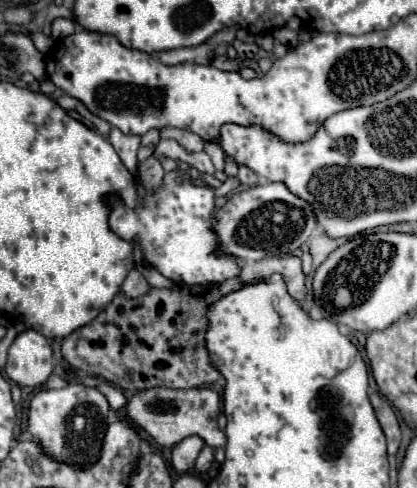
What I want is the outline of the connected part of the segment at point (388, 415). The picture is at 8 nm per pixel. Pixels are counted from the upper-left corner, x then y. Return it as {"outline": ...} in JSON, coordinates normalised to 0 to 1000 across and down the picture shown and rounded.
{"outline":[[[890,807],[890,828],[899,836],[914,881],[928,893],[928,926],[933,926],[933,934],[947,934],[957,922],[957,910],[962,910],[962,877],[952,865],[952,852],[914,807]]]}

